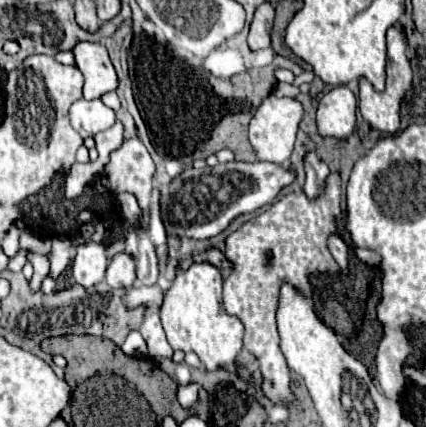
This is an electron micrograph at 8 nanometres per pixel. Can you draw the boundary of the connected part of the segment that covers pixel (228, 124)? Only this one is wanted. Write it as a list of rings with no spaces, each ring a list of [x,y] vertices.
[[[137,35],[129,49],[129,77],[133,81],[133,93],[139,113],[149,127],[149,139],[155,151],[163,157],[175,157],[187,167],[195,159],[207,159],[211,153],[231,149],[237,161],[253,161],[253,147],[245,135],[249,119],[257,107],[275,87],[273,69],[251,69],[227,81],[227,95],[223,99],[219,91],[221,81],[209,81],[207,77],[187,69],[171,51],[147,35]]]

